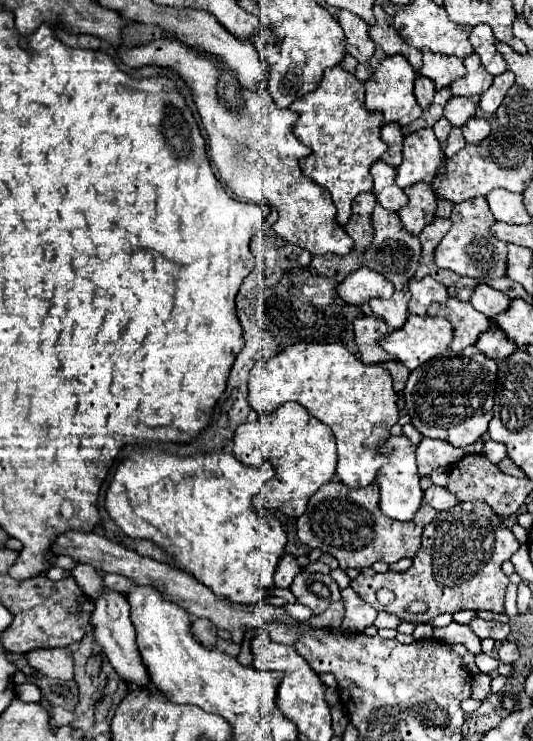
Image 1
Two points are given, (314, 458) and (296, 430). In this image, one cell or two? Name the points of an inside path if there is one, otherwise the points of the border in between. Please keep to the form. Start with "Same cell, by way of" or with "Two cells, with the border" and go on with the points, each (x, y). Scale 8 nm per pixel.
Same cell, by way of (299, 446)

